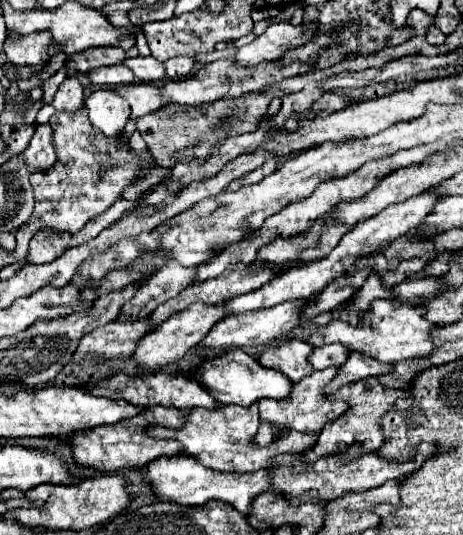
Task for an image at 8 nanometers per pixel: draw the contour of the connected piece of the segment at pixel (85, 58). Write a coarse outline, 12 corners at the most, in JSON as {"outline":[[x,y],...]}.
{"outline":[[90,48],[66,58],[72,72],[88,74],[100,66],[122,64],[138,48]]}

